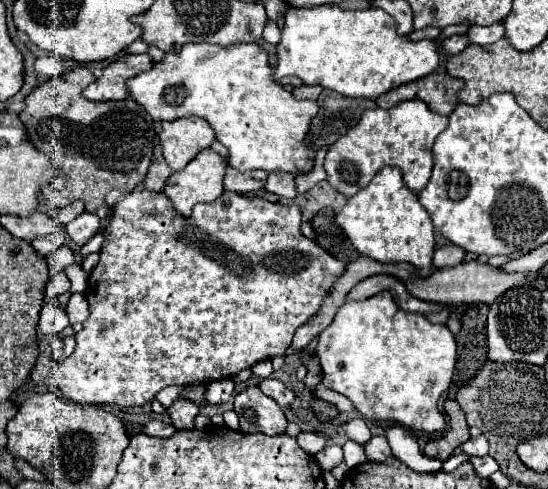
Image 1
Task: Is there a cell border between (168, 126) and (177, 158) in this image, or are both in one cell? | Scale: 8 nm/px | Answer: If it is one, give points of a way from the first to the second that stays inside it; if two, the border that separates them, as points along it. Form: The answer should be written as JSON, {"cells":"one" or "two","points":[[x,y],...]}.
{"cells":"one","points":[[183,141]]}

